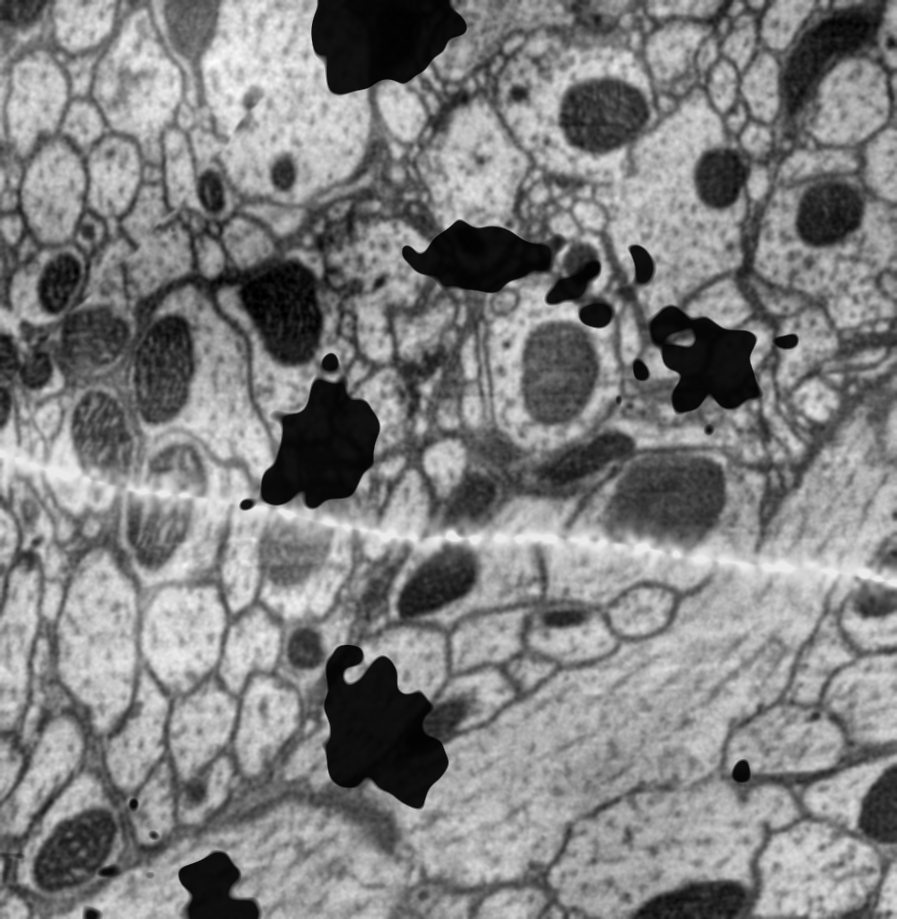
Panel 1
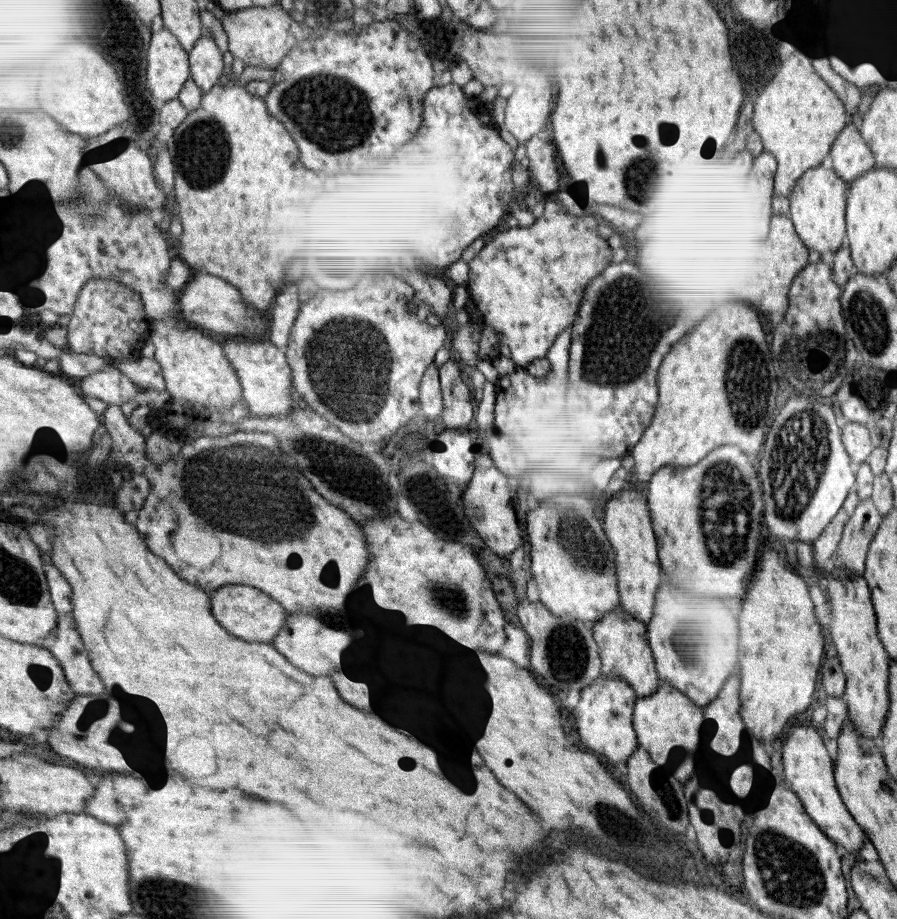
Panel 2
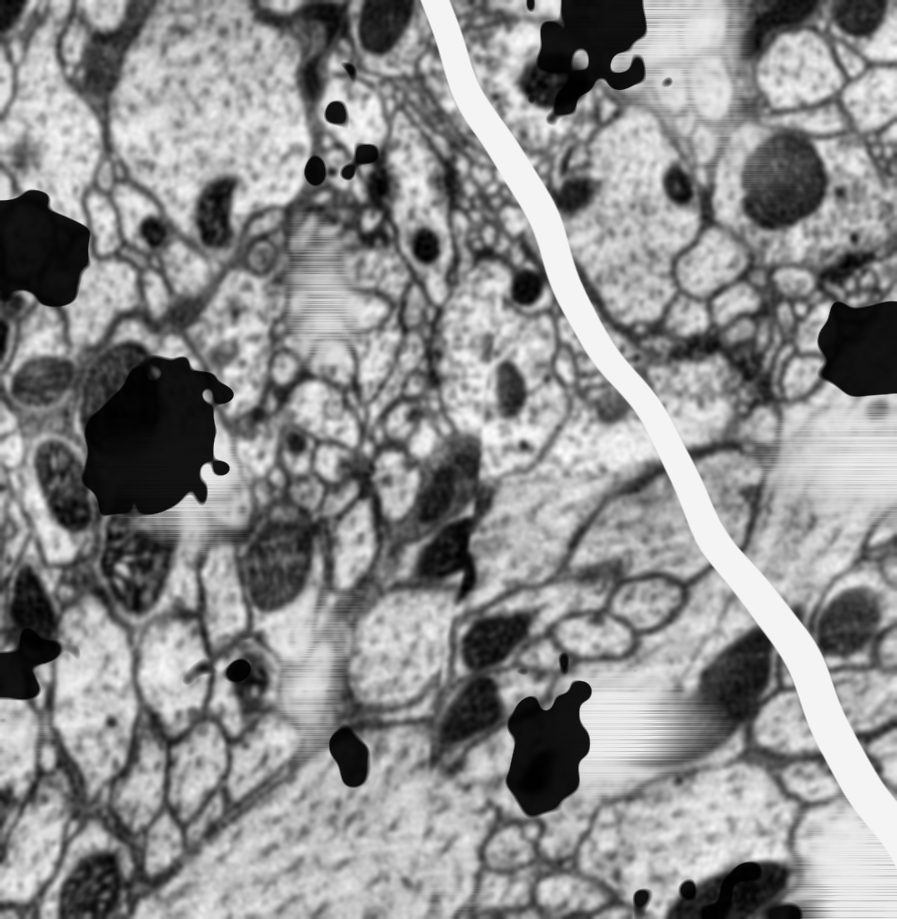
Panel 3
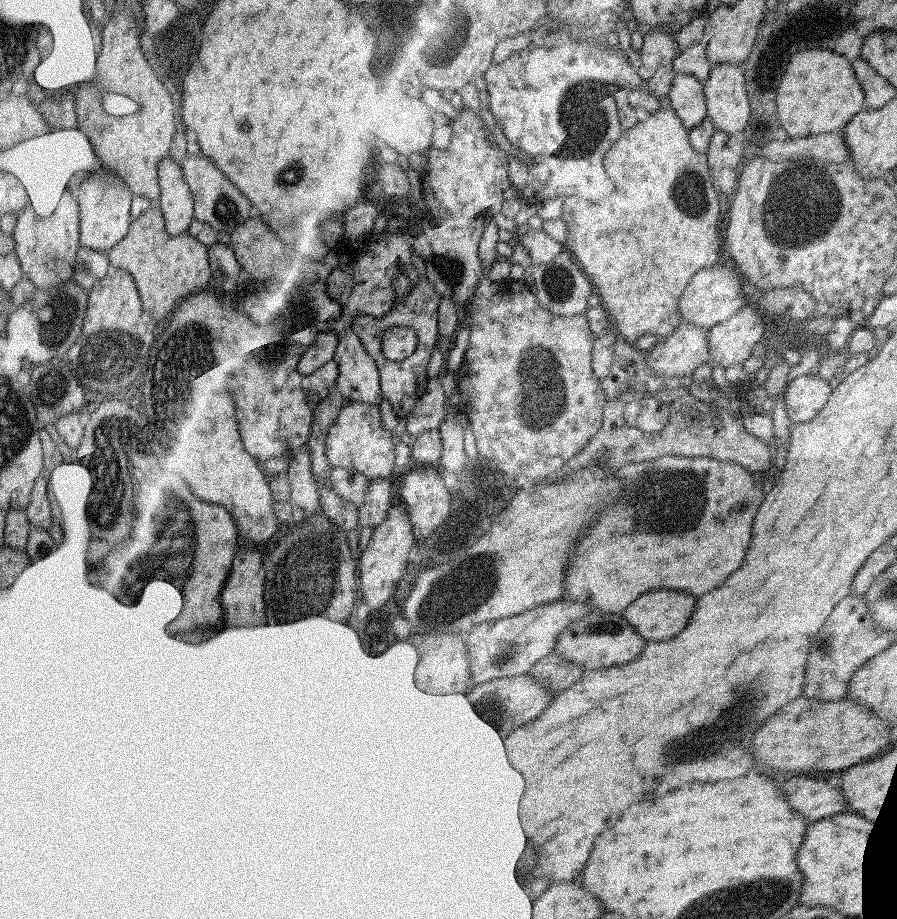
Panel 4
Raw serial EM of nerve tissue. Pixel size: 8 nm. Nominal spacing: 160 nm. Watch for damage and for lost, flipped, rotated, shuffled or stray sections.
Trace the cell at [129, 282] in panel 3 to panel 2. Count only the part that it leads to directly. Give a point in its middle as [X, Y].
[761, 273]

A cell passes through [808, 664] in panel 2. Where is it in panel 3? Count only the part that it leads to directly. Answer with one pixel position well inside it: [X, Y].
[93, 705]

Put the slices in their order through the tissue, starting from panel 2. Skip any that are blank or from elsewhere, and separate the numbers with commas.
2, 1, 4, 3

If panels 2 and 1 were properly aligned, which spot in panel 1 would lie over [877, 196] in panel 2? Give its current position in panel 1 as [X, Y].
[51, 150]

